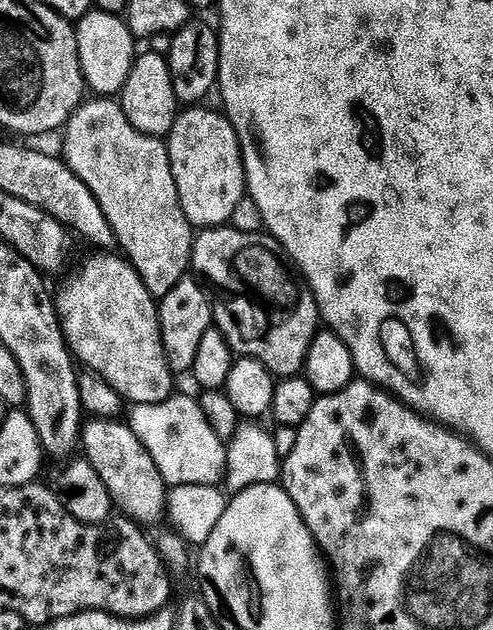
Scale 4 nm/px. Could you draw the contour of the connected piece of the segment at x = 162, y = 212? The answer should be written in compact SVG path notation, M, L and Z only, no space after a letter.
M90 100L79 105L64 126L66 142L63 143L62 149L66 152L65 163L85 183L88 191L92 191L96 203L100 203L100 211L104 211L104 219L108 219L118 240L118 249L140 275L144 287L148 287L155 299L161 299L191 272L190 256L194 250L196 236L180 207L180 195L176 191L176 179L172 179L166 141L161 137L149 137L136 131L136 127L128 123L117 100Z

